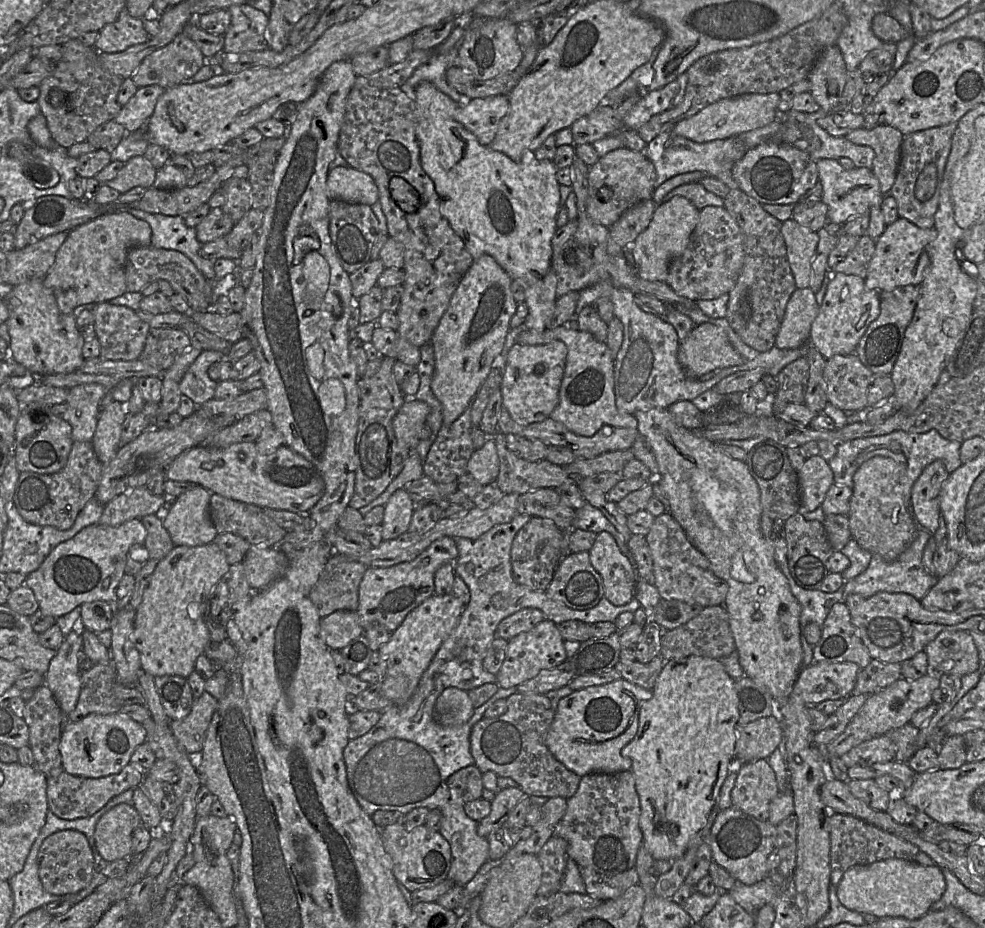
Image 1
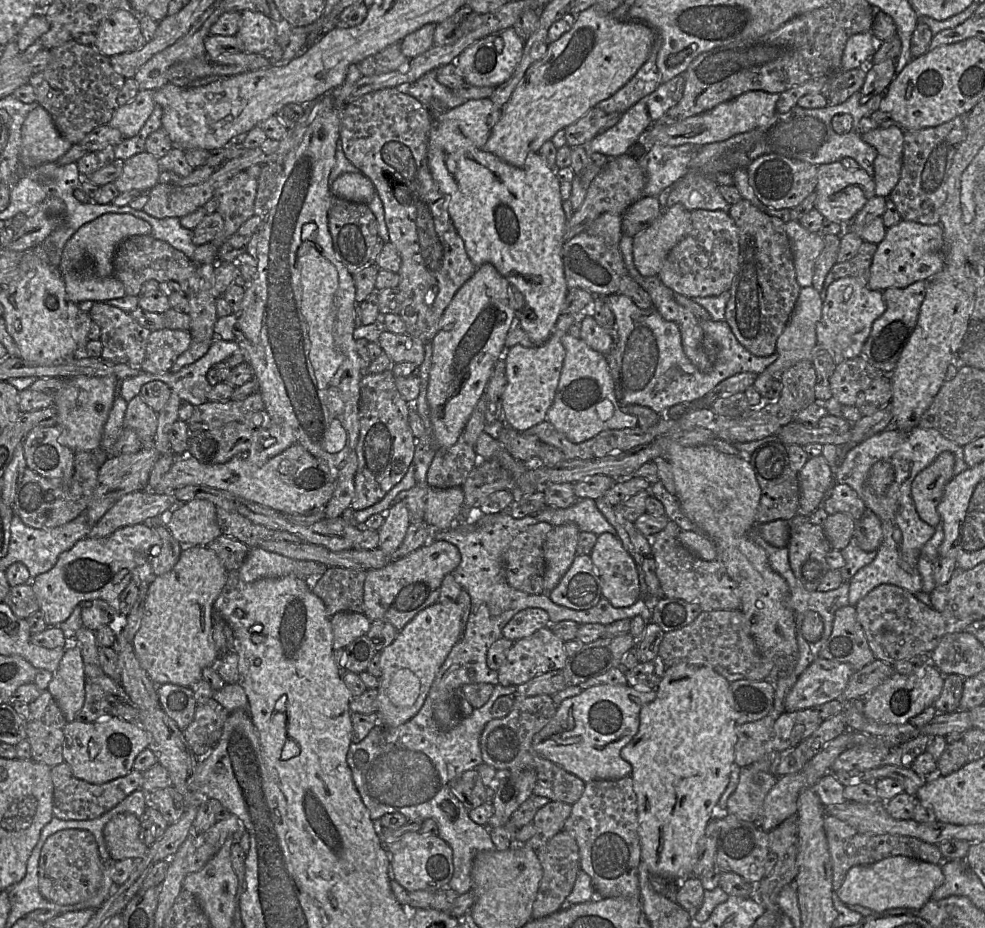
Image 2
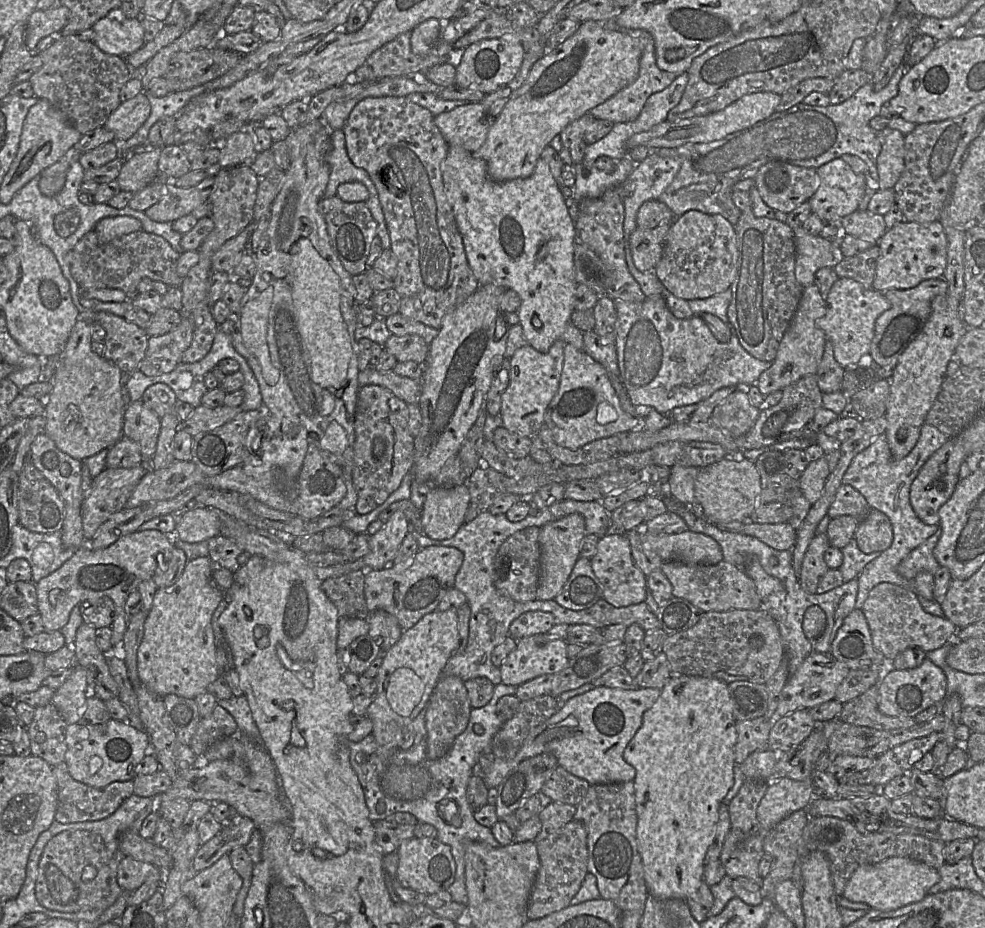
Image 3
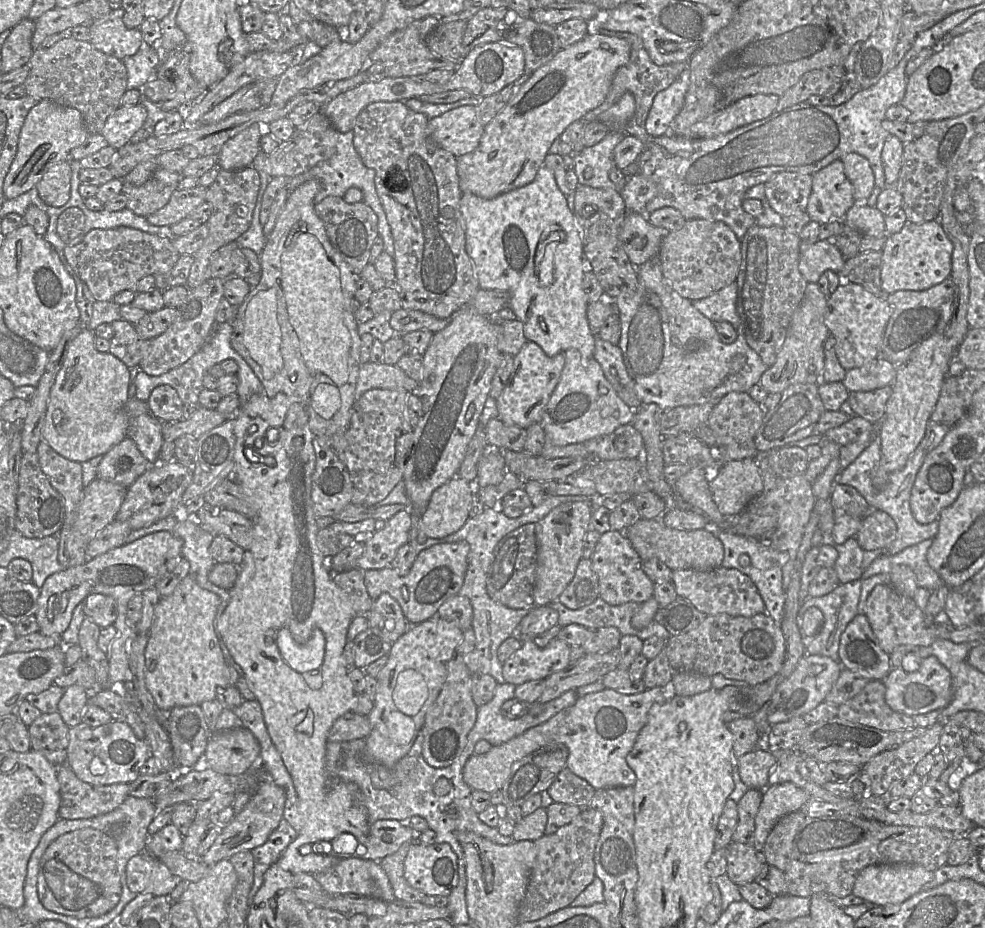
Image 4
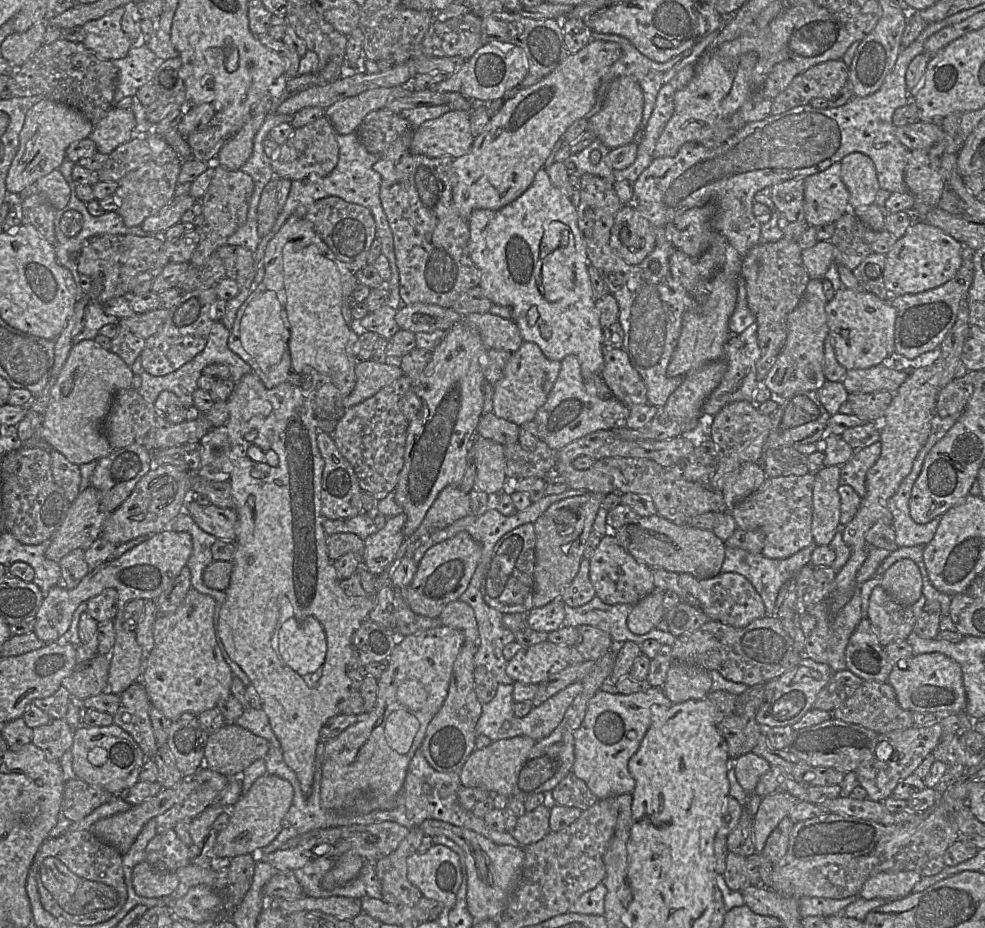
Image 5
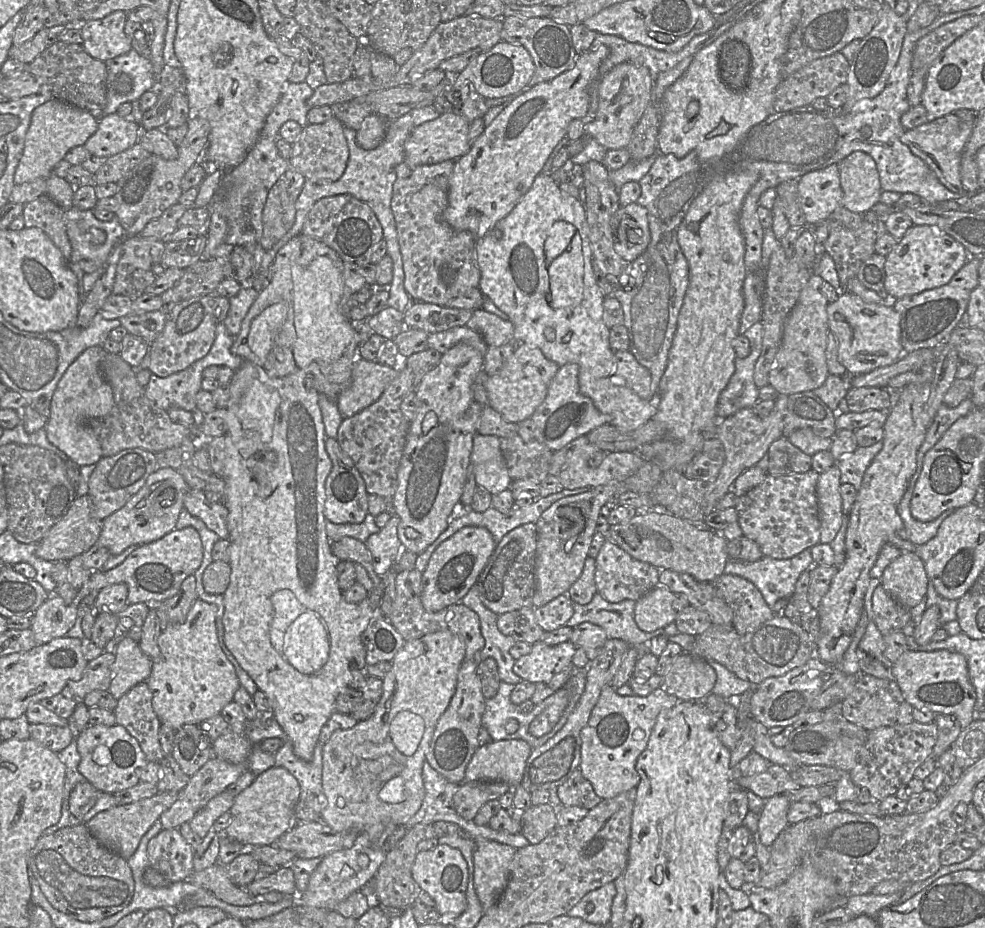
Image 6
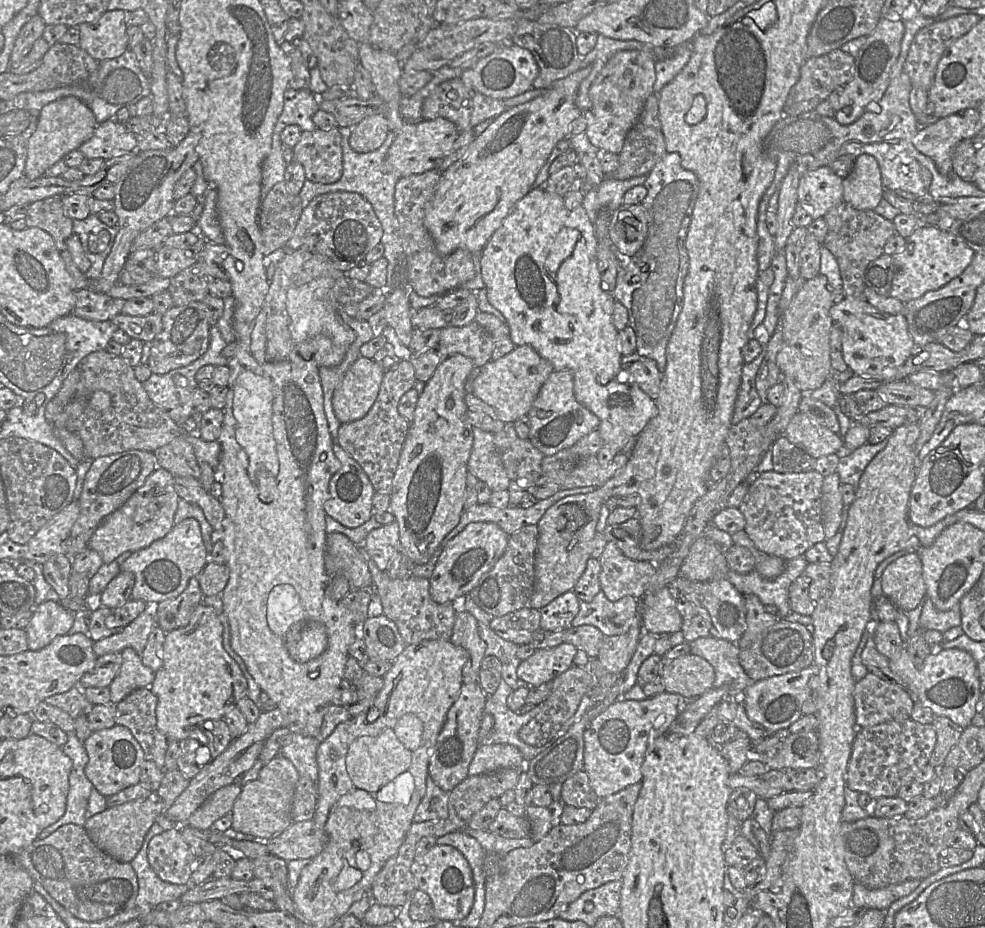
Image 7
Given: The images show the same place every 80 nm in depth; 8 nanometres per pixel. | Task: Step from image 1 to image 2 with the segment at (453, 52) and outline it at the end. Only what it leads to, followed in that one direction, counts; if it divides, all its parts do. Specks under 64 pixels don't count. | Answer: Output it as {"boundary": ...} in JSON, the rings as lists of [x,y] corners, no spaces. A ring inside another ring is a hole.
{"boundary":[[[436,70],[425,73],[415,82],[397,88],[420,101],[430,112],[436,104],[442,104],[445,109],[453,109],[466,101],[437,81]]]}

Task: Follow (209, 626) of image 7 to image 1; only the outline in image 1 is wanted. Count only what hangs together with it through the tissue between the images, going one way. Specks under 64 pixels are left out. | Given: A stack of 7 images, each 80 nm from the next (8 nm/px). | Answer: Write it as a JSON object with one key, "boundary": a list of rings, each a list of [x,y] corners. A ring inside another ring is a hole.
{"boundary":[[[214,543],[195,547],[175,546],[160,560],[144,592],[141,604],[135,610],[132,642],[140,657],[141,667],[153,677],[181,676],[185,679],[195,670],[196,659],[204,653],[210,641],[205,623],[206,603],[218,581],[227,573],[230,565],[224,552]]]}

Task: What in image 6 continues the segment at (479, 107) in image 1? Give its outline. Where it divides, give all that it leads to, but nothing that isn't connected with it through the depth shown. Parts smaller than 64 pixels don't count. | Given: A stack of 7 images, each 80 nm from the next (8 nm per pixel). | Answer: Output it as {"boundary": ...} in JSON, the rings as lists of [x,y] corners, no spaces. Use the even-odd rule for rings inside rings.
{"boundary":[[[444,113],[434,120],[415,127],[404,144],[404,162],[412,168],[447,160],[455,162],[467,154],[471,148],[468,140],[469,124],[463,116]]]}

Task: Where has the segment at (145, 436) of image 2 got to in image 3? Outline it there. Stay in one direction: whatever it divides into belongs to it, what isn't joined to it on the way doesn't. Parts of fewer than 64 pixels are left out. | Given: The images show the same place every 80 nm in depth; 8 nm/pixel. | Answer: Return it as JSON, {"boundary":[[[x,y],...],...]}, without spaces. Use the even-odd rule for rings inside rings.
{"boundary":[[[138,400],[131,402],[124,413],[123,434],[136,442],[146,462],[153,457],[161,429],[161,418]]]}

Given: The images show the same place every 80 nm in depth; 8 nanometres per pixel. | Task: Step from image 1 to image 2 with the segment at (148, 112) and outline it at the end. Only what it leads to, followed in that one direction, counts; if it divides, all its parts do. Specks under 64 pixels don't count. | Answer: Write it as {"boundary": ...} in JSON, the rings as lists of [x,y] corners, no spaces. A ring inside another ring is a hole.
{"boundary":[[[139,90],[136,97],[114,112],[108,125],[120,131],[123,138],[138,134],[155,106],[154,90]]]}

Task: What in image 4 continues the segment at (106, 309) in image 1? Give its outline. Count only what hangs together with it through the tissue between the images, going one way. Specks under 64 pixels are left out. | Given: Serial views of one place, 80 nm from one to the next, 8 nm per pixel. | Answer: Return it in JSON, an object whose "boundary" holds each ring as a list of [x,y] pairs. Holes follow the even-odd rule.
{"boundary":[[[125,320],[111,323],[113,337],[109,352],[121,360],[129,369],[139,366],[149,349],[149,340],[143,339],[135,326]]]}

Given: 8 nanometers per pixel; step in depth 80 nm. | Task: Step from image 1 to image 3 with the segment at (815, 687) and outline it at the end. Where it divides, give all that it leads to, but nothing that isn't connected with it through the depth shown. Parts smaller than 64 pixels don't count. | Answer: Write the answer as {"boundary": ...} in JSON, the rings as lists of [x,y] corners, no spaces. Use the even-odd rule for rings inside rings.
{"boundary":[[[813,652],[797,670],[791,674],[781,690],[778,706],[773,714],[773,720],[778,720],[794,711],[811,709],[835,699],[838,686],[848,675],[848,666],[834,659],[830,654]]]}

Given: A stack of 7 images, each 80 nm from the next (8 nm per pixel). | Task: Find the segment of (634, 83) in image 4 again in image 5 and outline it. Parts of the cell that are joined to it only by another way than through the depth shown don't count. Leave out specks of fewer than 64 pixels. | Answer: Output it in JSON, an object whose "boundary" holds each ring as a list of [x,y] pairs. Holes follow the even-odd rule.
{"boundary":[[[592,31],[592,40],[611,41],[619,44],[621,48],[621,56],[615,63],[613,63],[609,67],[608,71],[602,77],[600,85],[597,89],[597,101],[595,105],[592,107],[592,109],[583,118],[589,120],[602,109],[603,102],[608,90],[608,85],[615,78],[620,76],[628,76],[639,83],[643,92],[644,107],[640,129],[644,130],[653,111],[656,97],[660,88],[667,82],[669,82],[682,68],[684,68],[687,65],[694,65],[703,56],[703,54],[712,47],[712,43],[717,33],[718,32],[712,32],[711,34],[703,38],[701,41],[693,45],[691,48],[671,58],[667,62],[658,63],[647,58],[628,39],[622,36]]]}

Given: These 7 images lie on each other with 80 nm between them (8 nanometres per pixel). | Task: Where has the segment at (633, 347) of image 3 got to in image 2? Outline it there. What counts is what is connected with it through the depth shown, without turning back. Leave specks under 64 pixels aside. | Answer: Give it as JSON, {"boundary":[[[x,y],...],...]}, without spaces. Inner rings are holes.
{"boundary":[[[611,294],[604,297],[615,316],[618,343],[618,377],[615,394],[622,406],[640,405],[656,413],[665,414],[676,404],[691,404],[713,390],[723,380],[744,372],[761,374],[778,358],[777,352],[767,357],[750,353],[739,343],[728,323],[723,321],[699,320],[705,335],[711,336],[718,345],[716,360],[708,372],[701,372],[686,356],[681,333],[675,322],[665,320],[655,307],[639,308],[629,297]]]}

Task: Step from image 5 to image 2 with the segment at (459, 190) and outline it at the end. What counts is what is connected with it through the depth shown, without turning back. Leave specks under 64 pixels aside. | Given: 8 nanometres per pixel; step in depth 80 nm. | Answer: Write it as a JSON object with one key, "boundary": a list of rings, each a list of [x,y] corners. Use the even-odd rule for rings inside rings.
{"boundary":[[[598,7],[580,12],[572,28],[558,40],[550,43],[544,56],[532,64],[502,108],[502,115],[493,127],[483,150],[490,152],[506,163],[522,167],[530,152],[538,152],[544,142],[561,129],[565,129],[583,117],[599,102],[608,99],[622,88],[646,62],[657,40],[655,30],[643,21],[621,22],[611,13]]]}

